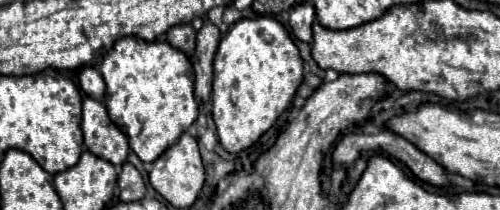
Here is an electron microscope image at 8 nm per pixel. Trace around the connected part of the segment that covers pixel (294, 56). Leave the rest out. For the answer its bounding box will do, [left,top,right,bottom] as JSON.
[212,16,304,154]

